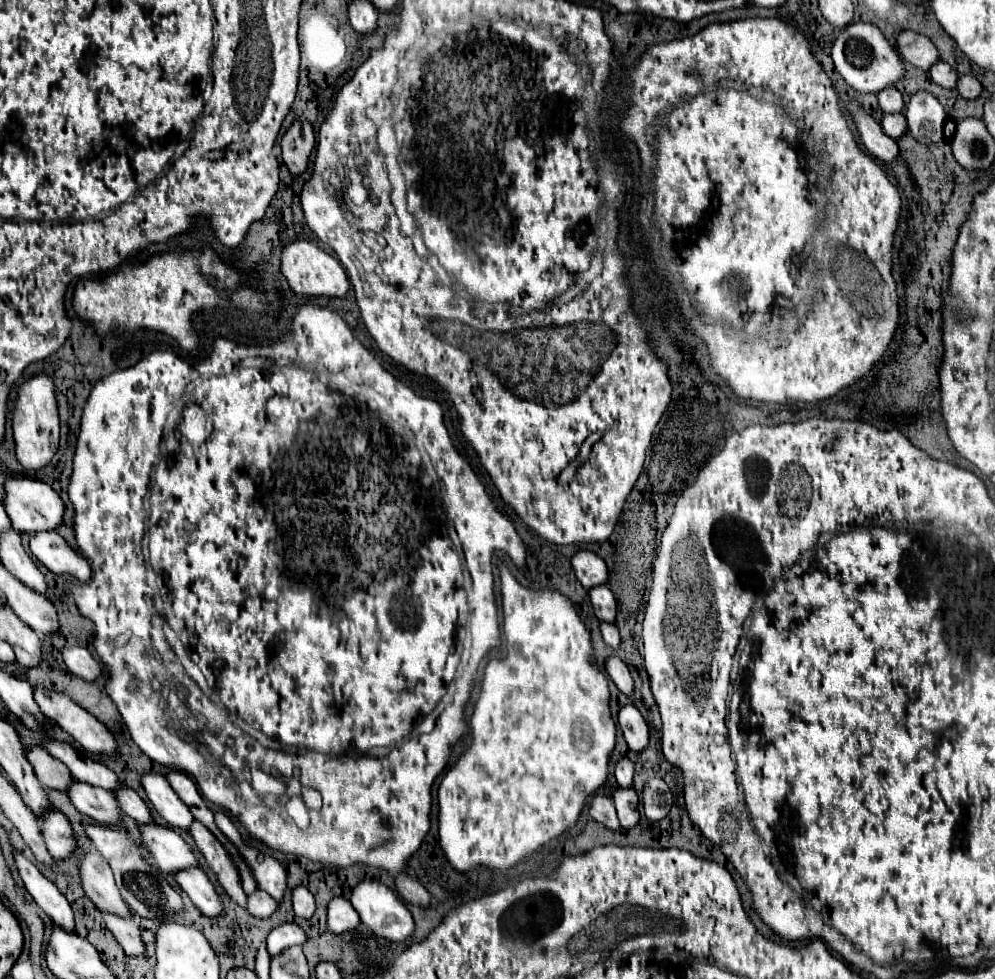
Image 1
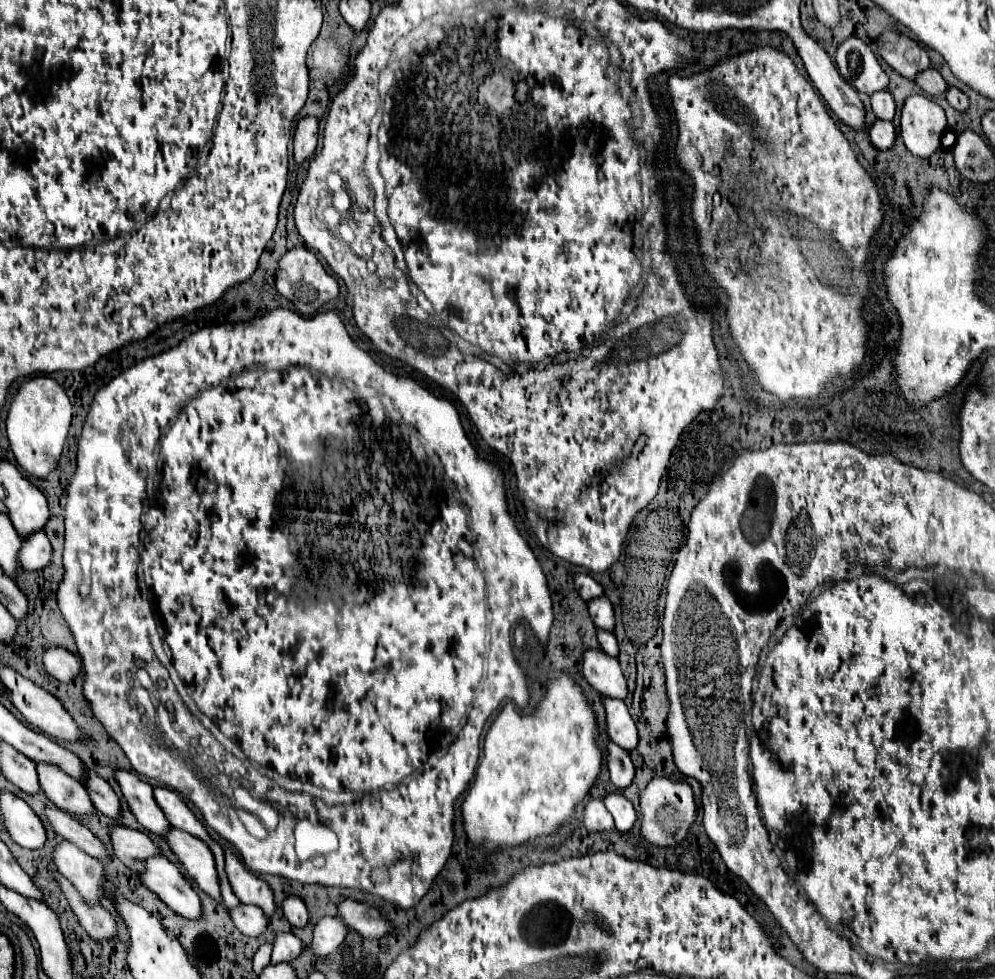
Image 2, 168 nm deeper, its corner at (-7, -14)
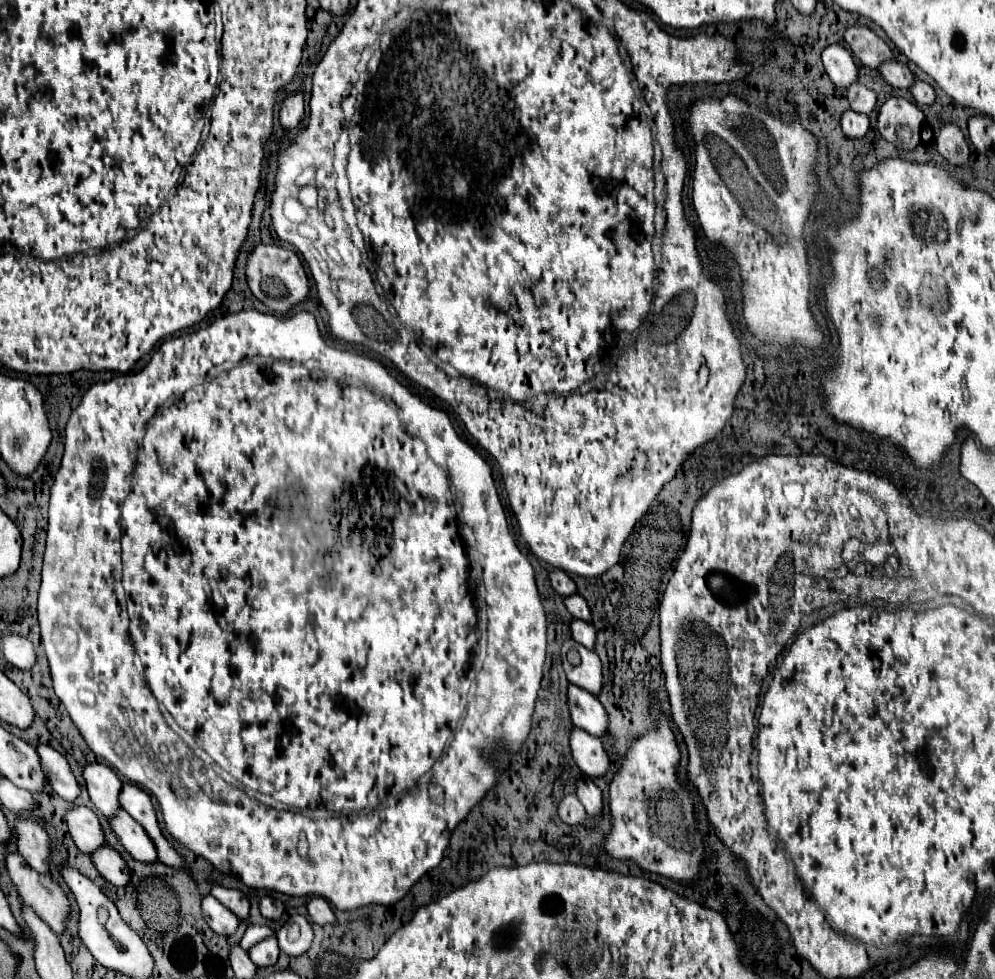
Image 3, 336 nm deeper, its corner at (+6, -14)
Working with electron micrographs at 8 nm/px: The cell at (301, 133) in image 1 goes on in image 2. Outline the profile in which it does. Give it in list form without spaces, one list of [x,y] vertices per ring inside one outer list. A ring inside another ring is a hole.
[[[305,117],[297,123],[293,135],[293,155],[297,165],[303,165],[303,161],[311,157],[313,151],[317,149],[317,131],[319,131],[319,121],[315,117]]]

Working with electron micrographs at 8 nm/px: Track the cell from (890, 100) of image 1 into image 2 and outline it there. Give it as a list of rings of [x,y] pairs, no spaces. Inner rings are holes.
[[[881,91],[881,93],[871,95],[871,107],[879,119],[887,119],[887,121],[891,121],[895,117],[895,109],[897,109],[895,99],[889,91]]]

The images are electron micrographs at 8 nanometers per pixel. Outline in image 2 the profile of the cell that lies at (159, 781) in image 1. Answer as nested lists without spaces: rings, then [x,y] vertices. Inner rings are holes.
[[[117,771],[115,779],[121,785],[123,801],[131,807],[137,821],[147,831],[151,831],[155,835],[167,835],[169,829],[173,829],[169,819],[165,817],[165,813],[153,799],[153,787],[147,781],[143,781],[139,775],[135,775],[131,771]]]

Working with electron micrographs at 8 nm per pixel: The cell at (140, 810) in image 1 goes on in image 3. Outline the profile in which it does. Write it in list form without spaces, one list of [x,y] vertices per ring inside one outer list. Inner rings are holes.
[[[34,745],[40,761],[42,761],[42,773],[48,781],[48,785],[66,801],[74,801],[80,793],[80,787],[66,763],[66,759],[54,751],[50,745]]]

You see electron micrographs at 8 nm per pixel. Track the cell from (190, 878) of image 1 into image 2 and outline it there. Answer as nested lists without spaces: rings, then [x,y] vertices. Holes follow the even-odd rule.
[[[167,857],[149,859],[147,871],[141,873],[139,879],[179,915],[187,919],[201,919],[203,907],[197,891],[191,887],[191,881],[179,871],[179,867]]]

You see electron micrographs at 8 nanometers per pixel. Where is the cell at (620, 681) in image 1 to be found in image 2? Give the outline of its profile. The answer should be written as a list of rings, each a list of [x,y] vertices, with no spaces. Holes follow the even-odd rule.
[[[585,651],[583,655],[583,677],[593,685],[601,695],[611,699],[625,699],[629,689],[615,657],[605,655],[603,651]]]

